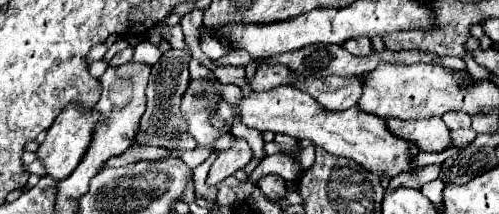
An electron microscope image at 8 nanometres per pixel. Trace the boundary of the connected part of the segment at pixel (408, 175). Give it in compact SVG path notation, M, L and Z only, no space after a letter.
M433 164L417 167L411 172L402 172L391 179L389 188L396 190L401 186L407 186L408 188L421 189L424 184L437 179L441 170L442 164Z

